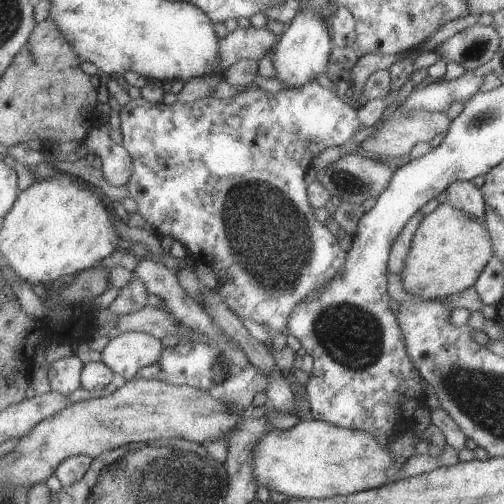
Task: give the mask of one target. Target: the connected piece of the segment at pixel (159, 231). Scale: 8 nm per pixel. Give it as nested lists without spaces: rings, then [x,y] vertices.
[[[321,80],[307,82],[299,89],[283,89],[277,93],[264,91],[256,86],[243,88],[240,92],[229,99],[217,99],[216,97],[205,97],[192,101],[191,103],[175,103],[168,105],[163,102],[151,103],[143,97],[130,99],[121,106],[119,112],[120,125],[123,141],[122,145],[130,153],[133,160],[133,173],[127,182],[129,196],[134,198],[138,204],[137,212],[147,222],[147,228],[152,228],[158,237],[170,234],[174,242],[180,242],[187,248],[188,256],[197,264],[206,264],[214,271],[217,278],[216,292],[225,300],[225,303],[242,320],[250,319],[268,328],[272,335],[281,332],[288,336],[287,318],[292,309],[301,300],[304,300],[312,291],[326,284],[343,267],[347,252],[342,251],[338,244],[338,238],[330,228],[314,217],[314,208],[310,204],[307,195],[307,186],[304,174],[311,168],[312,159],[328,146],[338,146],[348,143],[356,130],[364,127],[358,120],[358,107],[351,101],[340,99],[335,91],[329,88],[327,83]]]

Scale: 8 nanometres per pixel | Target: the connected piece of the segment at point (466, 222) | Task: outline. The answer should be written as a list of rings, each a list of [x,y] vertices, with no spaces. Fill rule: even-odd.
[[[449,202],[439,204],[432,212],[424,216],[416,229],[404,270],[400,274],[404,290],[409,297],[414,299],[442,300],[444,297],[472,287],[492,257],[493,244],[487,226],[476,217],[454,208]]]

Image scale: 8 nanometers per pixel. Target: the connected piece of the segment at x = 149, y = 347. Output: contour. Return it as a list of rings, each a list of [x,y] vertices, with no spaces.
[[[122,332],[100,351],[102,362],[127,381],[134,379],[144,367],[156,364],[165,346],[148,333]]]

